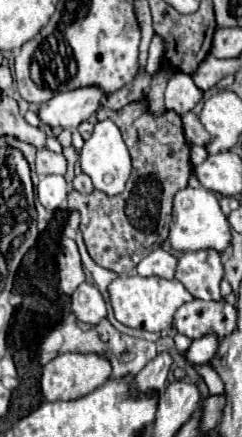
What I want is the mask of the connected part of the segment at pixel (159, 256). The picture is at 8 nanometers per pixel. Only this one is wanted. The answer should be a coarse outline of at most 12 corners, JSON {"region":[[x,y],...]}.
{"region":[[154,249],[136,271],[140,277],[174,279],[176,257]]}

